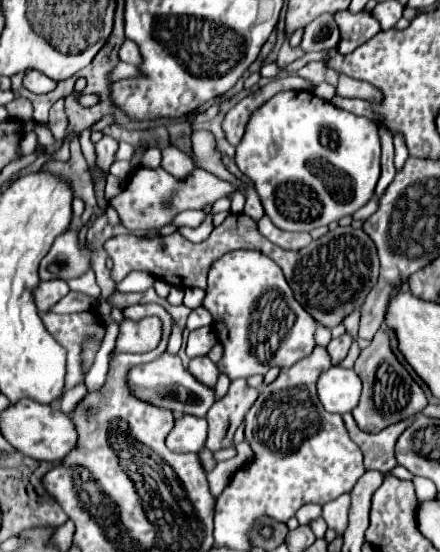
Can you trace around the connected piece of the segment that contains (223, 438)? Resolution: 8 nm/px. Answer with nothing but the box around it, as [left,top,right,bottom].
[204,379,258,451]

